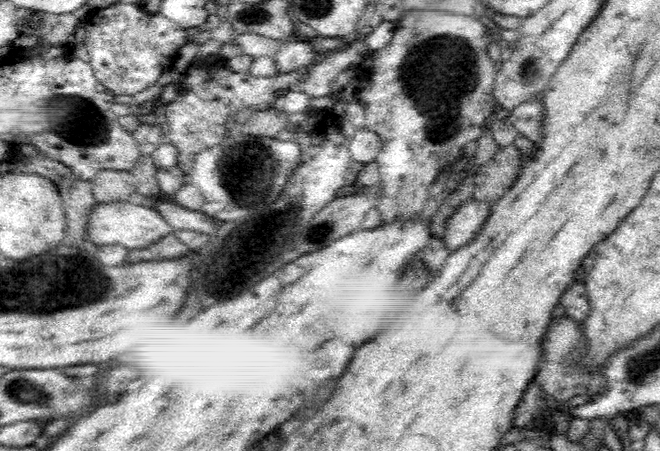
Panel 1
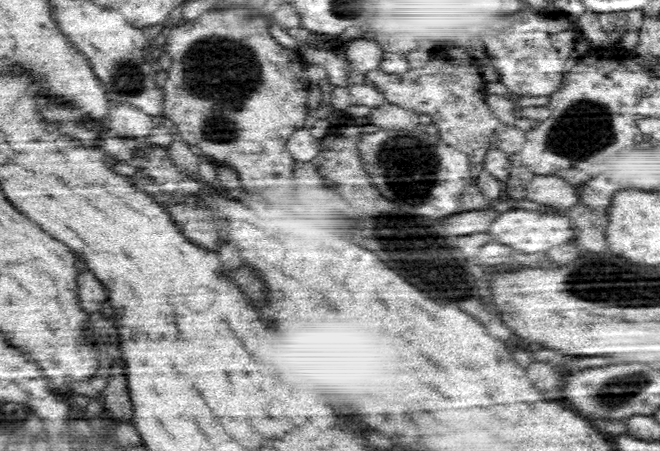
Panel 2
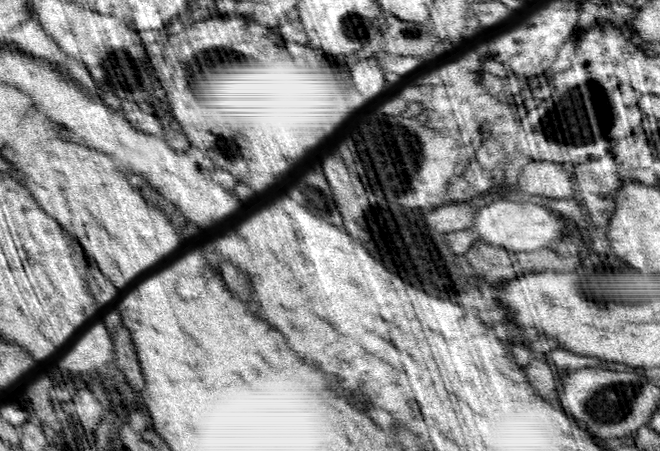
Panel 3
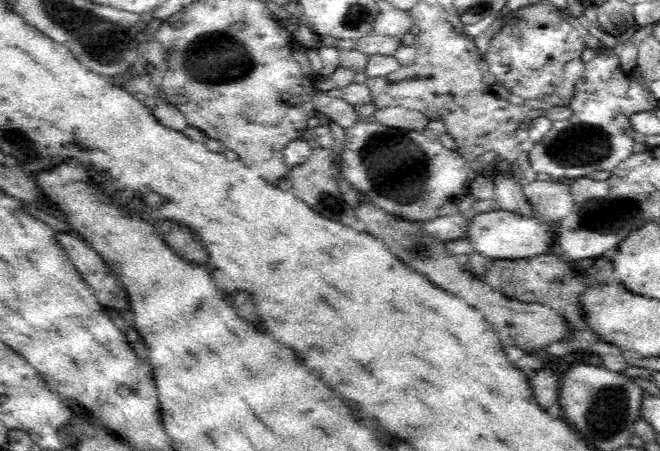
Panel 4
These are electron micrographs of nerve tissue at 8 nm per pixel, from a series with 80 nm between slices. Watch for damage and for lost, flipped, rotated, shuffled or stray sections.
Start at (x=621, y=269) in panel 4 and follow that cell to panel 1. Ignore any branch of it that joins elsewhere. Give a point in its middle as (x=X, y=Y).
(x=22, y=212)

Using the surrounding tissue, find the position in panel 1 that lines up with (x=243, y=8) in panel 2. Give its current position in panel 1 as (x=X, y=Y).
(x=416, y=6)

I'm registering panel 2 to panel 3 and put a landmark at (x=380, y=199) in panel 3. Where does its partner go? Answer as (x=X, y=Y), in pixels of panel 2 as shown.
(x=397, y=212)

